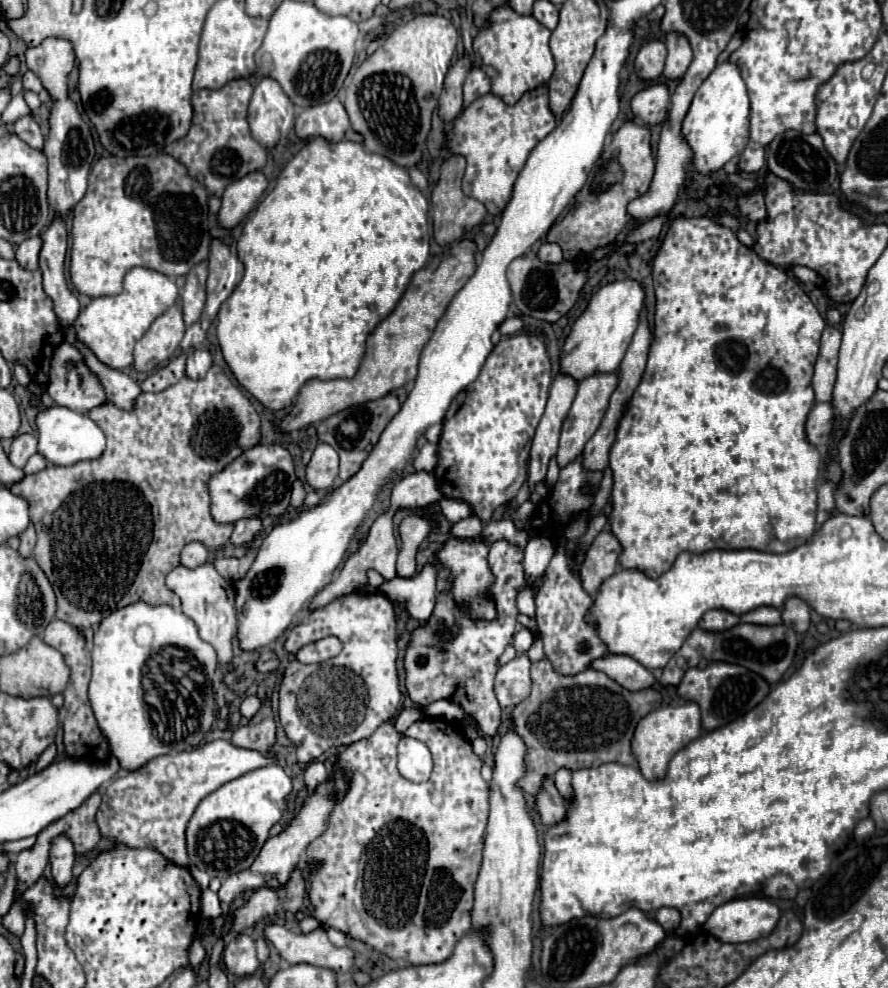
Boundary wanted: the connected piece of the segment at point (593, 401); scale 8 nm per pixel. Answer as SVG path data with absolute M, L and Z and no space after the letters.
M597 373L597 375L591 375L591 377L585 377L579 381L579 391L577 391L577 397L571 405L571 411L563 423L563 431L561 431L561 441L559 441L559 451L557 451L557 461L559 461L559 467L565 467L567 463L575 461L577 455L583 453L583 447L585 443L593 437L593 433L597 431L605 411L607 411L607 405L609 405L609 397L611 393L617 389L617 383L619 383L619 377L617 373Z

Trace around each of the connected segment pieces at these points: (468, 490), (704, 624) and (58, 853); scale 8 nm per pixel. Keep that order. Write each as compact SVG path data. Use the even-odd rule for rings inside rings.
M535 335L503 337L489 353L477 381L469 385L471 389L463 389L447 409L443 419L443 435L439 439L439 463L435 469L435 479L445 497L471 503L473 513L481 521L489 521L497 507L509 503L527 479L531 439L547 403L551 375L551 361L541 339Z
M713 609L713 611L707 611L701 617L699 627L705 629L705 631L721 631L721 629L731 629L737 623L739 623L737 615L733 615L729 611L723 611L723 609Z
M59 835L53 841L49 863L51 863L53 883L61 889L67 887L73 879L71 871L73 871L73 863L75 863L75 851L73 851L73 843L65 835Z

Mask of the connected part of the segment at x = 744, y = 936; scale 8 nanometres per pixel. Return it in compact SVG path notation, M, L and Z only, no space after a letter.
M761 897L732 899L711 913L711 917L705 921L703 929L709 931L711 935L715 935L719 941L743 943L743 941L755 941L755 939L767 937L775 929L779 917L781 917L781 909L769 899L761 899Z

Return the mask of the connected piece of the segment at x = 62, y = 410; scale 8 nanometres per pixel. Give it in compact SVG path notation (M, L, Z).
M49 407L39 411L37 415L37 431L39 431L39 453L51 465L75 465L79 461L93 461L101 457L105 451L105 433L81 413L75 413L67 407Z

